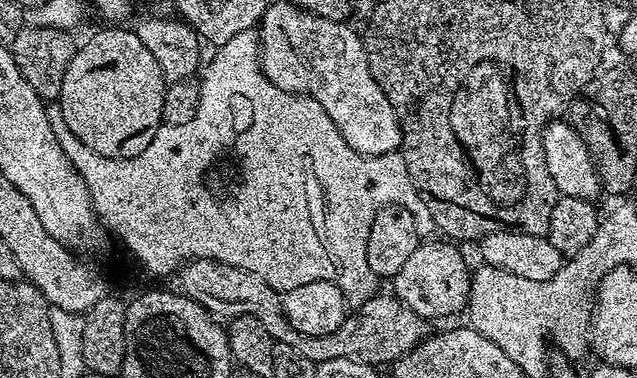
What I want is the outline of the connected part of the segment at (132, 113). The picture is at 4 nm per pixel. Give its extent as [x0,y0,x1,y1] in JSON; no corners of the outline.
[59,24,167,158]

